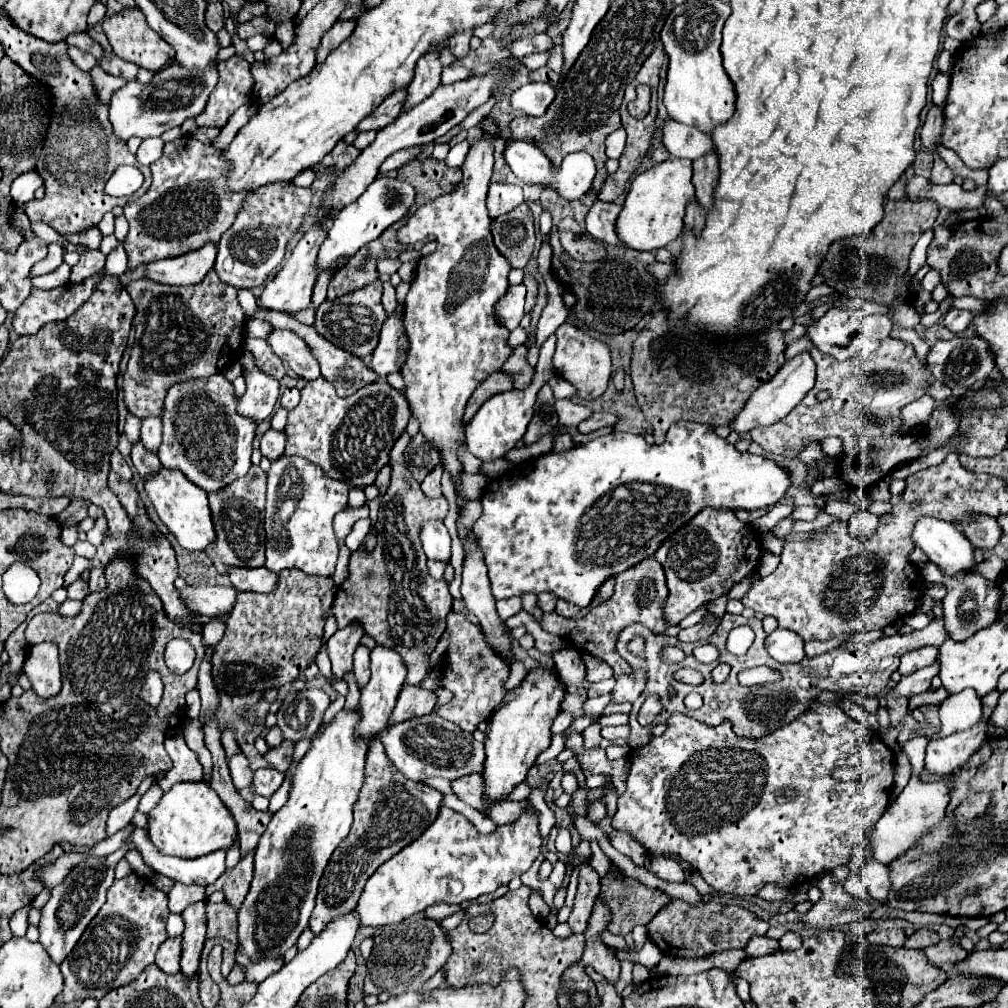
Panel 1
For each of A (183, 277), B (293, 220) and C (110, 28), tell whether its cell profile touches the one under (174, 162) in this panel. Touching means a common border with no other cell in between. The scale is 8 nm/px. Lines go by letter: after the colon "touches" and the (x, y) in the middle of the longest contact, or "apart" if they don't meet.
A: touches (181, 254)
B: touches (235, 218)
C: apart

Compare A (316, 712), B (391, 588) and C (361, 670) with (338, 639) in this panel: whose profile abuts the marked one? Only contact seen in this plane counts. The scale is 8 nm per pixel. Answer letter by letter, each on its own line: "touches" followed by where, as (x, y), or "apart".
A: apart
B: touches (350, 623)
C: touches (352, 656)

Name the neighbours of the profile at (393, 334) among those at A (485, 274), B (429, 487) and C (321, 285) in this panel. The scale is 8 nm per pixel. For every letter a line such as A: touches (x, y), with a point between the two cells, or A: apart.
A: touches (406, 337)
B: apart
C: apart

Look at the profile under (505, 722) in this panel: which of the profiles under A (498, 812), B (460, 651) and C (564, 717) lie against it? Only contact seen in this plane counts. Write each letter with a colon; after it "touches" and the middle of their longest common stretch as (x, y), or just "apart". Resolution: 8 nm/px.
A: touches (498, 800)
B: touches (497, 707)
C: touches (553, 720)

